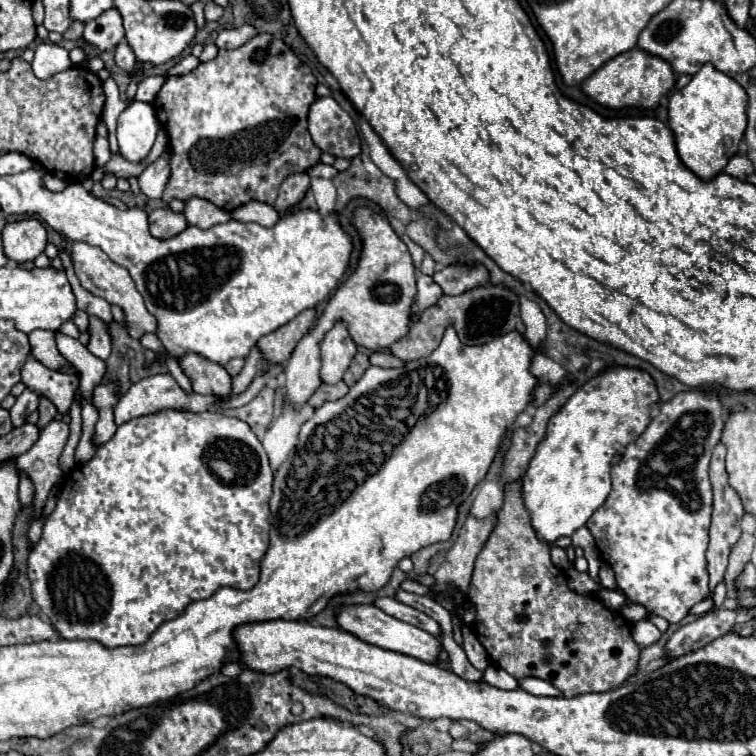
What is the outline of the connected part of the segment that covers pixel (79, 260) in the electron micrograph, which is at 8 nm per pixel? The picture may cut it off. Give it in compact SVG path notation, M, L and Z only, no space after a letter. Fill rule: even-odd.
M74 241L72 243L72 265L74 265L74 273L80 281L80 285L90 291L96 297L106 299L112 305L118 305L124 309L126 313L126 329L128 335L134 339L140 339L144 333L154 333L156 331L156 319L152 319L152 315L148 313L148 309L144 307L144 299L142 295L136 291L136 285L130 277L130 273L116 265L100 247L92 247L84 241Z

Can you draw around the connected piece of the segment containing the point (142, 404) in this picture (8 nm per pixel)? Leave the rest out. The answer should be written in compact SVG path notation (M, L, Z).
M170 373L152 375L152 377L146 377L142 381L138 381L138 383L132 383L132 387L124 393L124 397L114 407L114 421L116 421L116 425L122 425L122 423L126 423L130 419L136 419L136 417L142 417L142 415L150 415L150 413L156 413L156 411L162 411L162 409L178 409L178 407L200 413L200 411L208 411L212 407L214 399L218 399L218 397L198 395L198 393L186 395Z

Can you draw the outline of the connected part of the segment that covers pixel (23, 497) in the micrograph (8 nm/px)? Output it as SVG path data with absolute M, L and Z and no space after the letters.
M20 475L20 503L22 503L22 509L30 507L32 503L32 481L28 479L28 475Z

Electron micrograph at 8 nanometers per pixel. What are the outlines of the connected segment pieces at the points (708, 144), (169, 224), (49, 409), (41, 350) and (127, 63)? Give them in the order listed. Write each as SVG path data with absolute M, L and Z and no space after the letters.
M710 63L702 65L684 89L670 95L668 125L674 131L678 155L700 179L708 181L722 173L730 157L738 153L738 143L746 129L746 105L748 95L742 85L726 73L716 71Z
M164 207L164 209L156 209L148 215L148 223L150 223L150 233L156 239L170 239L176 237L178 233L182 233L188 223L184 219L184 215L174 213L172 209Z
M40 395L40 403L38 403L38 413L40 413L40 419L38 419L38 423L36 423L36 427L38 429L44 429L54 417L56 417L56 413L58 413L58 409L50 403L50 399L48 397L44 397L44 395Z
M32 331L28 337L30 337L30 345L32 345L34 357L36 357L42 365L46 365L48 369L60 369L64 363L68 363L68 361L58 353L52 331Z
M118 43L116 53L114 53L114 59L116 59L116 65L118 65L122 71L126 71L130 77L134 75L136 57L132 55L132 49L128 47L128 43Z

